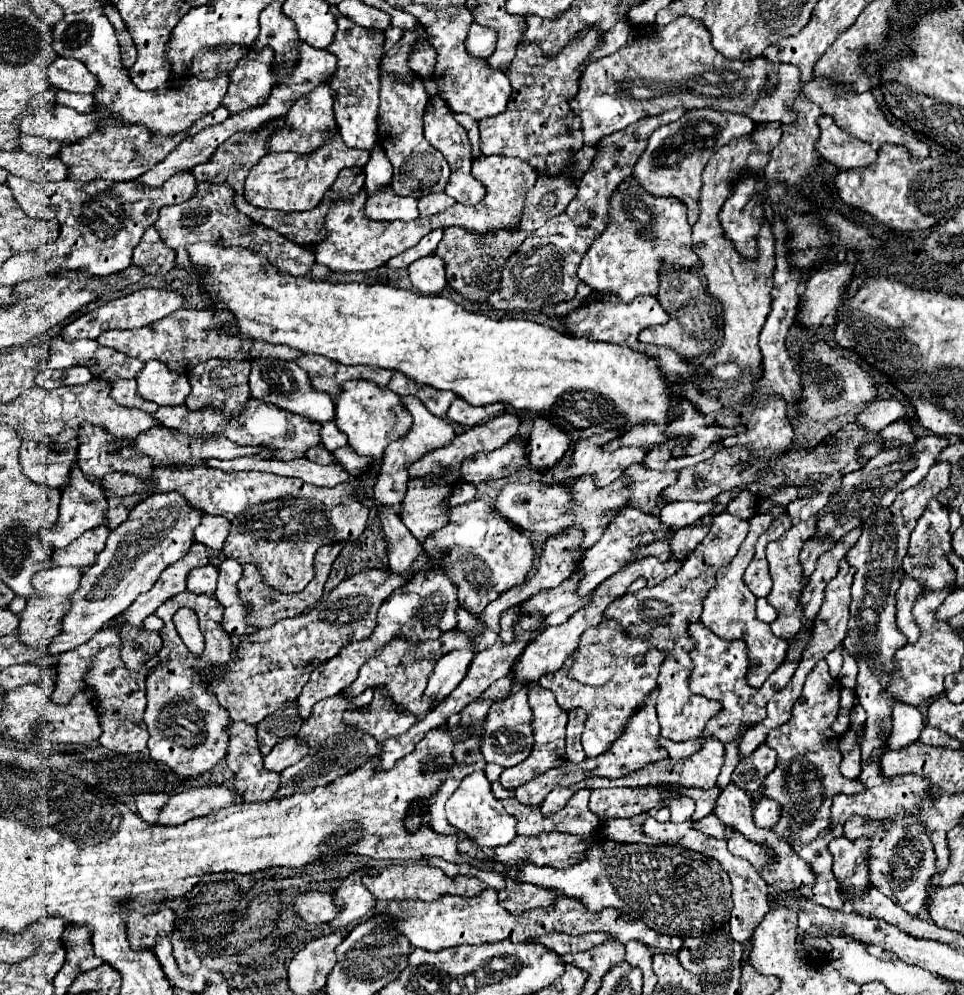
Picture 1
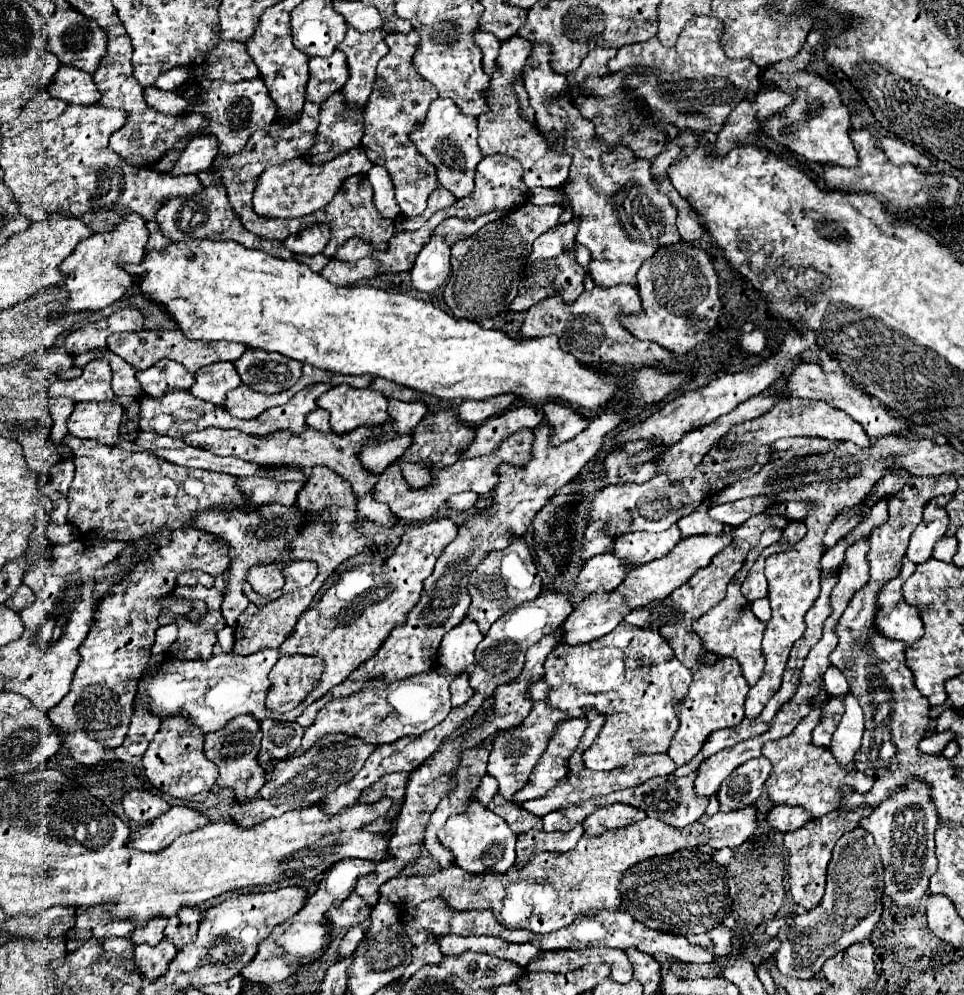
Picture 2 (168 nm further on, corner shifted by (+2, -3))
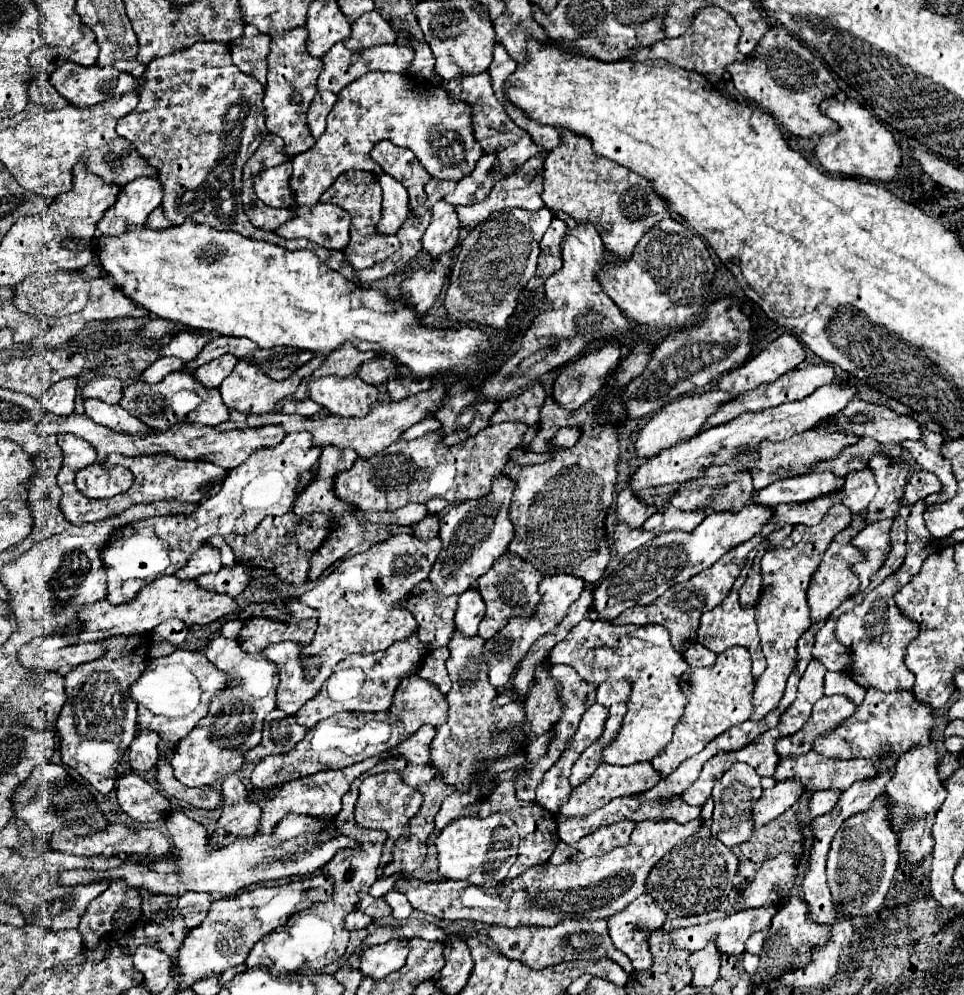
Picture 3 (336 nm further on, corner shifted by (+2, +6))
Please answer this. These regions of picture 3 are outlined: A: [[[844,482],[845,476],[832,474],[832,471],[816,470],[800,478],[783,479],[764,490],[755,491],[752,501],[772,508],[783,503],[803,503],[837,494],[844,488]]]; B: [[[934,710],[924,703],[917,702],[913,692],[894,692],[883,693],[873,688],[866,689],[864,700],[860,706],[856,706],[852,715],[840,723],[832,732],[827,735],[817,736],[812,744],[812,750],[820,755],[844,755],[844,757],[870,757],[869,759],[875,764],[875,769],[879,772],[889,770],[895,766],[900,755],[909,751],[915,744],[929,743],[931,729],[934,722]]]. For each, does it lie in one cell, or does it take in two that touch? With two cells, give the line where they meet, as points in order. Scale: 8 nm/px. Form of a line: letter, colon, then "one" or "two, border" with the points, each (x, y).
A: one
B: one

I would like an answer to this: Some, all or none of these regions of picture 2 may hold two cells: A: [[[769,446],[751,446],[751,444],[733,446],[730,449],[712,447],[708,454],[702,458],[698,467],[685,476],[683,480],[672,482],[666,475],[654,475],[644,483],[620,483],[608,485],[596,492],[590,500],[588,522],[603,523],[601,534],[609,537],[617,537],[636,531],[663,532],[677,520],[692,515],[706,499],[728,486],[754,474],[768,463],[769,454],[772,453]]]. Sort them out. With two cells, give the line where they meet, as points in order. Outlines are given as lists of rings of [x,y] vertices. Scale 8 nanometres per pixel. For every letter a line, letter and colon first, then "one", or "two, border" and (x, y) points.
A: one

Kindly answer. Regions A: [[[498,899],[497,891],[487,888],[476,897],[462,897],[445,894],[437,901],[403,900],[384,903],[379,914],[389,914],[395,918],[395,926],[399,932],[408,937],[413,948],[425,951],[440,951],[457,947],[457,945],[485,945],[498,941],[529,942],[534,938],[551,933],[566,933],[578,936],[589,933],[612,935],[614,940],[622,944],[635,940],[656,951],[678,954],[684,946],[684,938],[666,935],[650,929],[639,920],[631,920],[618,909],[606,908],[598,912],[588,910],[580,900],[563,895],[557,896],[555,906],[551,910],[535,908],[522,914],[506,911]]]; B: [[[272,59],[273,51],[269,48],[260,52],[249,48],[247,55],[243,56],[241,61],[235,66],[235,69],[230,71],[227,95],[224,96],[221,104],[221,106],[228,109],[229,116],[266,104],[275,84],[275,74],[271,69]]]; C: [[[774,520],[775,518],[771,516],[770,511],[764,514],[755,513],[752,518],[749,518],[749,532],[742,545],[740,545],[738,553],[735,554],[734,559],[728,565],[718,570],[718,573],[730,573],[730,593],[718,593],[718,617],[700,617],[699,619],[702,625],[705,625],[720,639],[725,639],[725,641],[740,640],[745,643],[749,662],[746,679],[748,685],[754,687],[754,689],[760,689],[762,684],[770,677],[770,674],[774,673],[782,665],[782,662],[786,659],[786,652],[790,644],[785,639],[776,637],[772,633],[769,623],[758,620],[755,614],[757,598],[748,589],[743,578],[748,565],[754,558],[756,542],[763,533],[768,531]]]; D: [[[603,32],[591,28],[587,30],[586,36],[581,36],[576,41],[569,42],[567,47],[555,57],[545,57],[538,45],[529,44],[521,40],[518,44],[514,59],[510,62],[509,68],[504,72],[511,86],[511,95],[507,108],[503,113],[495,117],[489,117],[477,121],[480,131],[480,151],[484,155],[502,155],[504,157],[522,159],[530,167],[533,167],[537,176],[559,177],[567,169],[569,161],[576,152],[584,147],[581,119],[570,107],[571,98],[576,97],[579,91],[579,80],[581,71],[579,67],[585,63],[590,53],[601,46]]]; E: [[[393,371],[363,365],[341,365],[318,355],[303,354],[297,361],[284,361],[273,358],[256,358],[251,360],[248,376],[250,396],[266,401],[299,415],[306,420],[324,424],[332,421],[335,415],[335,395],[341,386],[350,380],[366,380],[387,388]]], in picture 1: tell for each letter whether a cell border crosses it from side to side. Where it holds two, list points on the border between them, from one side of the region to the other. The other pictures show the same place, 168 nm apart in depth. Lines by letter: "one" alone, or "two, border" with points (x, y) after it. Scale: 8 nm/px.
A: one
B: one
C: one
D: one
E: two, border (294, 362), (307, 375), (309, 384), (314, 389), (327, 392), (333, 398)

